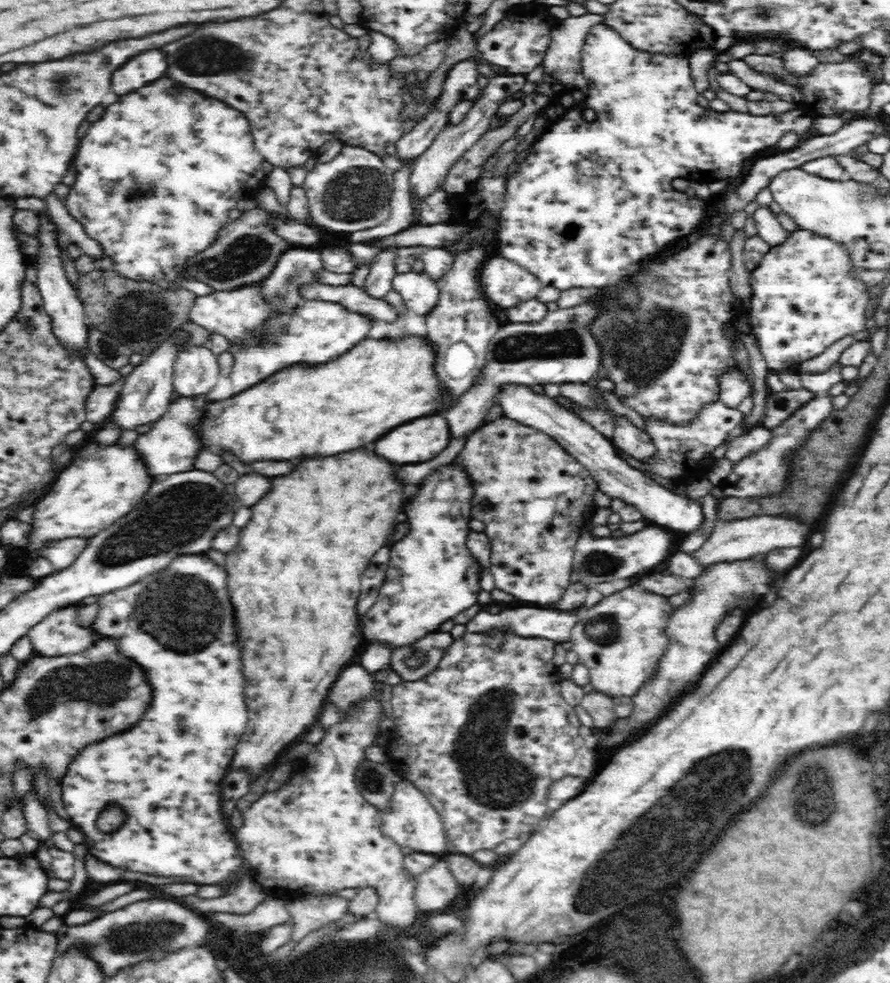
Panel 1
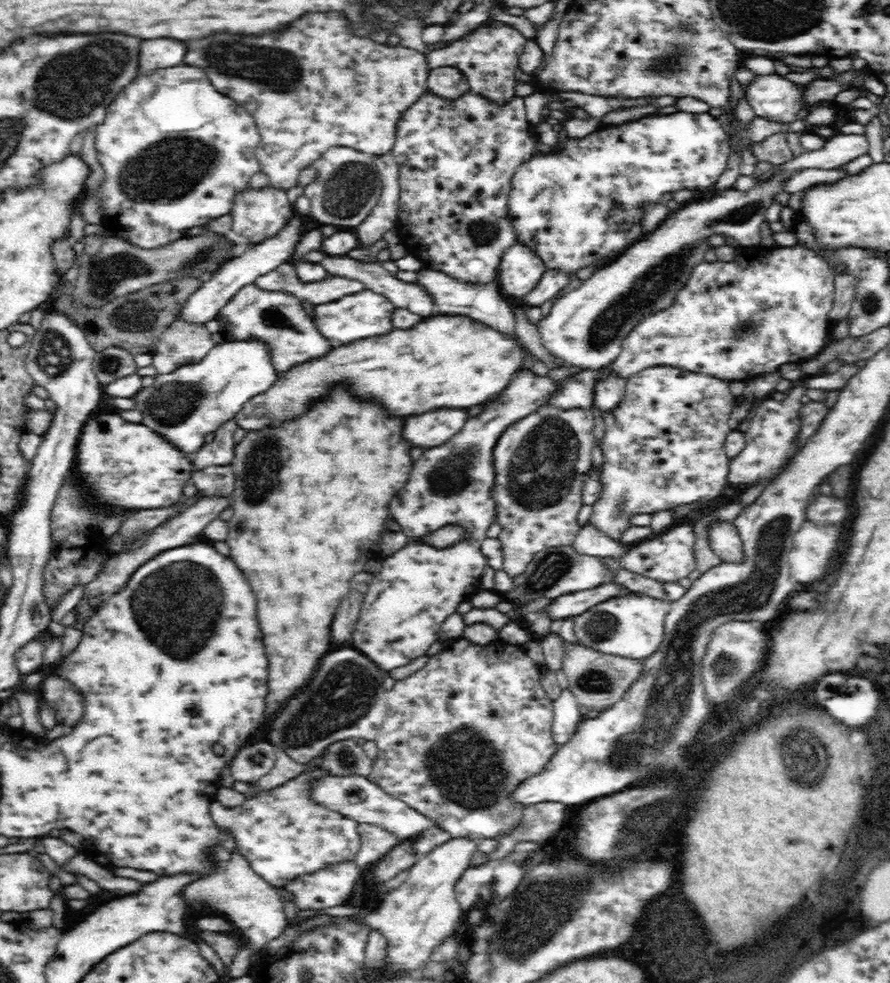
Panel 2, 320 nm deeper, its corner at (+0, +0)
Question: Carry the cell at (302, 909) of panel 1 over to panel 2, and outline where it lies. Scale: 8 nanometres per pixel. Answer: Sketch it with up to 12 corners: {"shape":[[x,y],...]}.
{"shape":[[358,824],[359,870],[374,865],[398,844],[379,826]]}

